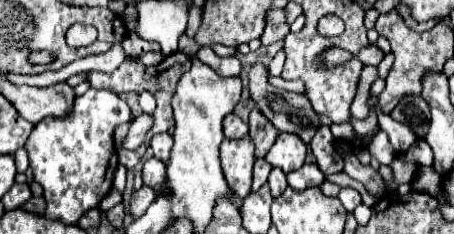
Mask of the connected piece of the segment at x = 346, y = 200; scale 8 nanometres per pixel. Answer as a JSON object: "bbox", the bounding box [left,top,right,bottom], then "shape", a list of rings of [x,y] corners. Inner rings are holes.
{"bbox":[338,188,362,212],"shape":[[[342,188],[340,194],[338,194],[338,200],[344,204],[344,208],[348,212],[352,212],[362,200],[360,200],[360,194],[354,190],[354,188]]]}

